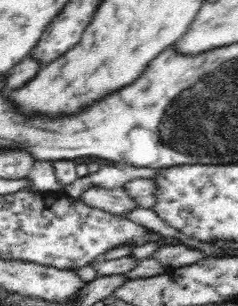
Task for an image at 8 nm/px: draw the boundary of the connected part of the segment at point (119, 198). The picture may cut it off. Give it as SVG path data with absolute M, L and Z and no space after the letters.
M92 187L81 194L81 199L86 204L121 217L126 217L127 214L139 208L139 202L132 198L124 188L108 190Z

